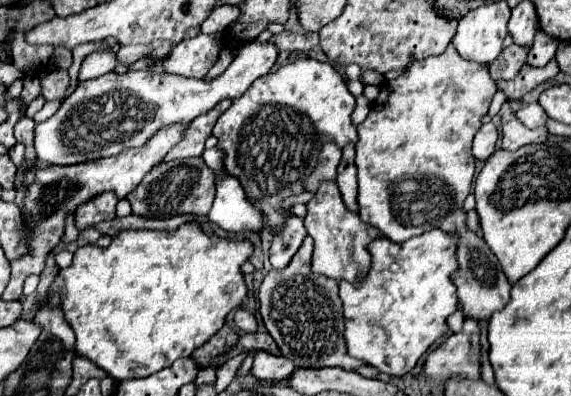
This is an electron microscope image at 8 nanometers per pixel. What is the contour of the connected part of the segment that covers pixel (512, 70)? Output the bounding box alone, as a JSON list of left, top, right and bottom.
[489,45,527,81]

